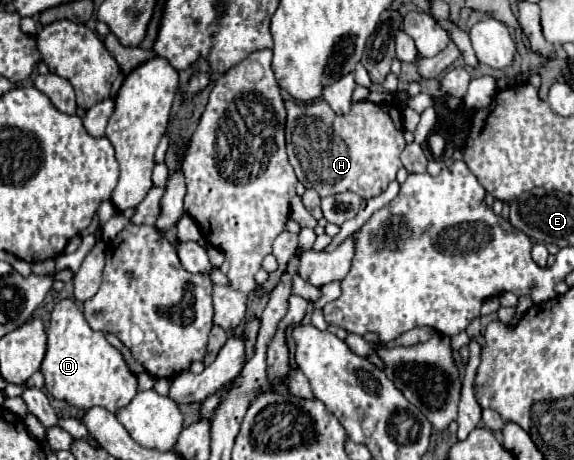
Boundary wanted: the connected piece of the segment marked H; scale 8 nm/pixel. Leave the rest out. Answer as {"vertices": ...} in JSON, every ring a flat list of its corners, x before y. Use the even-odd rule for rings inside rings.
{"vertices":[[324,99,312,103,286,101,286,147,290,165,304,187,314,187,322,197,354,191,364,199,380,195,396,177,400,153,406,147,402,113,388,103,352,103,348,115,336,115]]}

